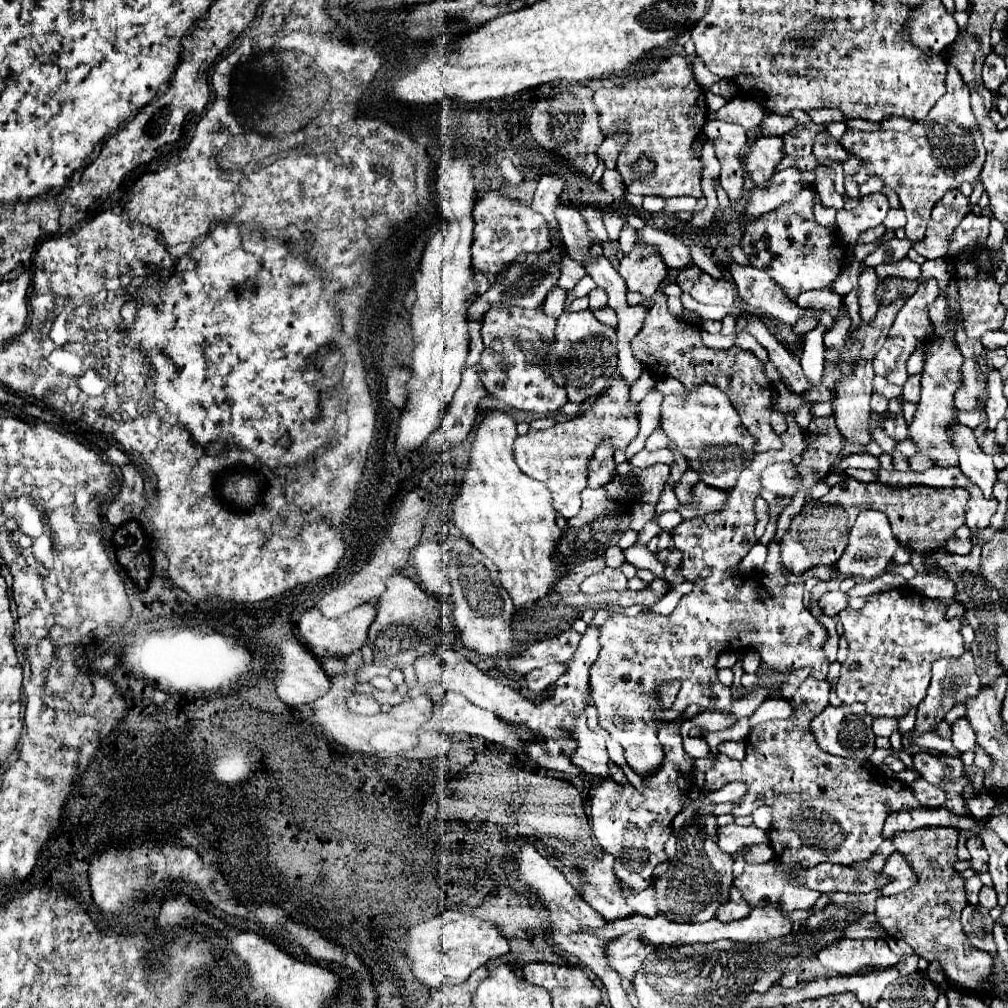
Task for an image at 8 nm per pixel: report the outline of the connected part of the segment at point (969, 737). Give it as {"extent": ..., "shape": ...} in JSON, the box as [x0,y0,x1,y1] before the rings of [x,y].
{"extent":[952,719,976,753],"shape":[[[958,719],[952,725],[952,745],[962,753],[976,745],[976,733],[966,719]]]}

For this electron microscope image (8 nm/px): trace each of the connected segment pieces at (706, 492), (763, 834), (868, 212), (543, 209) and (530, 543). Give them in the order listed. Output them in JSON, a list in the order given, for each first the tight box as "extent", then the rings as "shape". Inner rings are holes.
[{"extent":[696,483,728,513],"shape":[[[698,483],[696,485],[696,499],[700,499],[700,507],[704,507],[704,513],[710,513],[710,511],[720,511],[722,503],[726,503],[728,495],[712,485],[706,485],[706,483]]]},{"extent":[718,823,768,853],"shape":[[[732,823],[730,827],[720,827],[718,837],[720,837],[718,845],[726,853],[736,853],[740,847],[754,845],[754,843],[766,843],[768,841],[768,831],[756,827],[754,823],[748,825],[748,827]]]},{"extent":[836,193,890,247],"shape":[[[870,193],[870,195],[862,197],[858,207],[852,211],[840,209],[836,213],[836,219],[838,219],[838,231],[840,231],[842,241],[850,247],[856,245],[858,235],[866,229],[880,225],[884,221],[888,209],[890,209],[888,199],[882,193]]]},{"extent":[532,175,568,241],"shape":[[[544,175],[538,181],[538,189],[536,189],[534,201],[532,201],[532,209],[546,217],[550,231],[560,241],[562,241],[562,233],[560,233],[560,227],[558,227],[558,219],[554,215],[554,209],[560,207],[560,205],[568,205],[564,199],[560,199],[562,187],[564,187],[564,181],[558,175]]]},{"extent":[454,411,572,609],"shape":[[[488,411],[482,425],[476,429],[474,445],[470,451],[470,469],[466,471],[466,481],[460,489],[460,495],[454,503],[454,525],[474,543],[474,547],[488,557],[496,569],[502,587],[508,591],[516,609],[530,605],[542,597],[546,597],[552,587],[566,575],[572,573],[572,567],[558,561],[558,541],[562,539],[562,531],[556,525],[556,511],[552,507],[552,493],[544,483],[524,475],[512,453],[512,443],[516,439],[516,421],[502,411]]]}]

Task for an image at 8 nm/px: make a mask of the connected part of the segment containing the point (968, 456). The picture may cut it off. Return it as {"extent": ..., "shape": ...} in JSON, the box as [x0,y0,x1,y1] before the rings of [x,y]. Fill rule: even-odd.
{"extent":[952,427,996,497],"shape":[[[954,427],[952,429],[952,443],[956,445],[956,453],[960,457],[960,469],[962,473],[982,489],[984,497],[994,497],[992,489],[996,483],[996,467],[992,463],[992,457],[986,455],[968,427]]]}

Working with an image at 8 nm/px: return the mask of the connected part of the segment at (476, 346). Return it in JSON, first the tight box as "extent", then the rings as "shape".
{"extent":[466,323,484,365],"shape":[[[470,323],[470,355],[468,355],[468,361],[466,365],[476,365],[480,361],[480,353],[484,351],[484,345],[482,345],[482,337],[480,337],[480,327],[482,325],[476,325],[476,323]]]}

